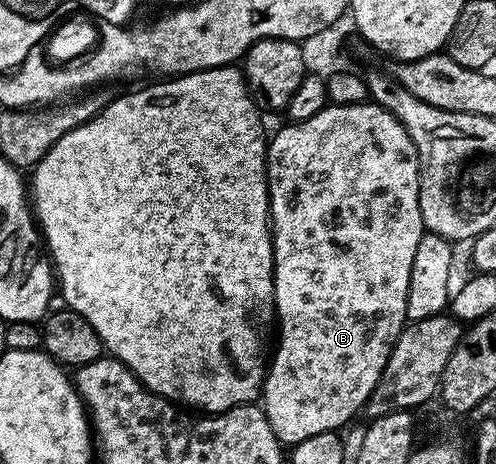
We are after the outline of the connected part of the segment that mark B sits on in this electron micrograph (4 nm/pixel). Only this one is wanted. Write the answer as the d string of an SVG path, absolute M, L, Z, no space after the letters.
M373 102L364 104L330 104L324 110L320 110L320 114L312 114L312 118L286 122L286 125L284 125L275 136L271 135L269 137L266 150L266 189L268 190L268 198L270 199L270 230L274 237L274 311L276 313L276 328L278 324L278 349L275 350L274 356L272 352L272 355L269 357L266 374L262 377L260 406L268 418L268 426L272 426L272 430L276 434L279 444L283 446L293 446L304 442L304 438L313 438L316 434L342 430L342 427L344 427L357 412L361 413L363 409L365 409L368 398L376 386L376 382L380 382L380 374L388 362L390 351L393 350L399 334L407 323L406 303L408 302L408 286L410 285L410 275L412 274L412 258L416 258L416 246L420 246L420 238L424 234L422 215L420 214L420 198L418 197L419 186L420 174L418 173L418 155L416 154L416 146L412 142L412 138L408 138L408 130L404 130L404 126L392 113L388 110L384 110L379 104Z

